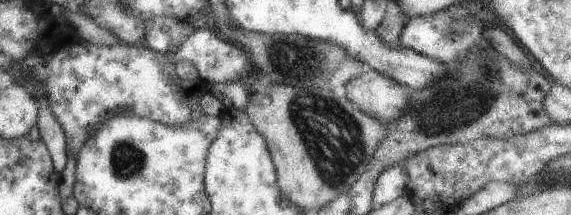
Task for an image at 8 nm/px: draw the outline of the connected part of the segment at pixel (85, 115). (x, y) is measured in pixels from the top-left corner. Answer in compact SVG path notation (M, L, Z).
M83 39L73 42L75 43L70 42L52 50L48 57L43 57L41 51L37 49L21 60L21 69L31 71L43 83L47 109L51 109L55 121L61 126L67 154L75 157L79 148L87 141L87 137L91 137L95 129L112 115L142 117L153 123L175 127L175 125L187 125L187 121L193 121L204 114L199 101L203 95L212 90L206 86L205 81L198 78L194 81L180 80L175 75L174 65L167 63L167 57L175 51L175 47L167 49L165 53L155 53L143 44L125 45L118 41L111 46L98 46Z

